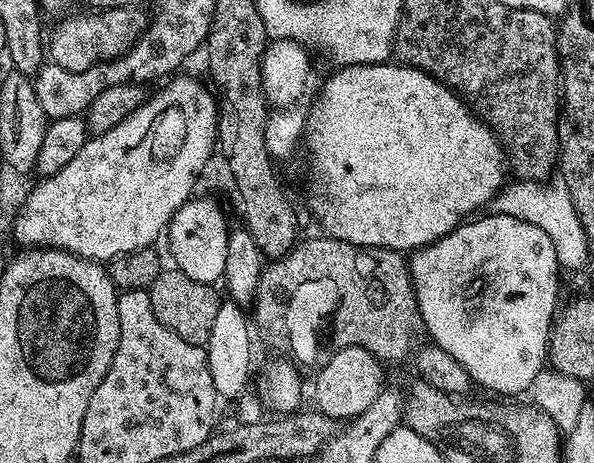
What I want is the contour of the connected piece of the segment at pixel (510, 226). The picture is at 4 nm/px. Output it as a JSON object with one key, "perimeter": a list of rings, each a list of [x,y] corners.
{"perimeter":[[[511,215],[488,216],[466,220],[431,247],[414,252],[408,258],[409,273],[417,289],[421,322],[427,337],[429,333],[428,340],[443,347],[478,386],[493,393],[521,393],[524,389],[526,392],[532,390],[533,380],[547,365],[550,329],[559,309],[559,266],[546,232]]]}

